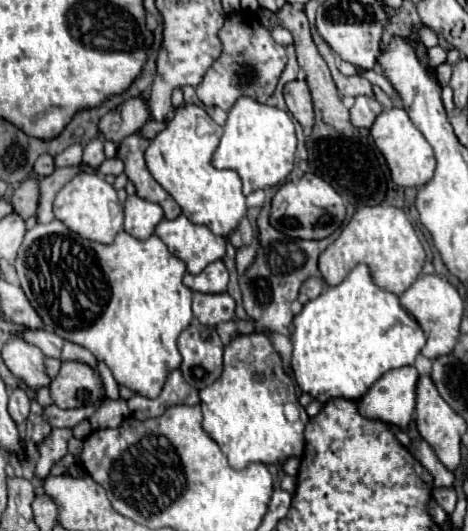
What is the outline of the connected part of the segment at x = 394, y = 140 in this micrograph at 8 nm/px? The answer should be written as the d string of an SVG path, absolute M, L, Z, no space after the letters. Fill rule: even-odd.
M388 108L388 110L382 110L372 128L370 128L370 136L376 144L376 148L384 154L386 162L388 162L388 168L392 172L392 180L398 184L398 186L424 186L432 174L434 174L434 152L430 148L430 144L426 142L426 138L422 136L422 132L412 124L408 112L404 108Z

